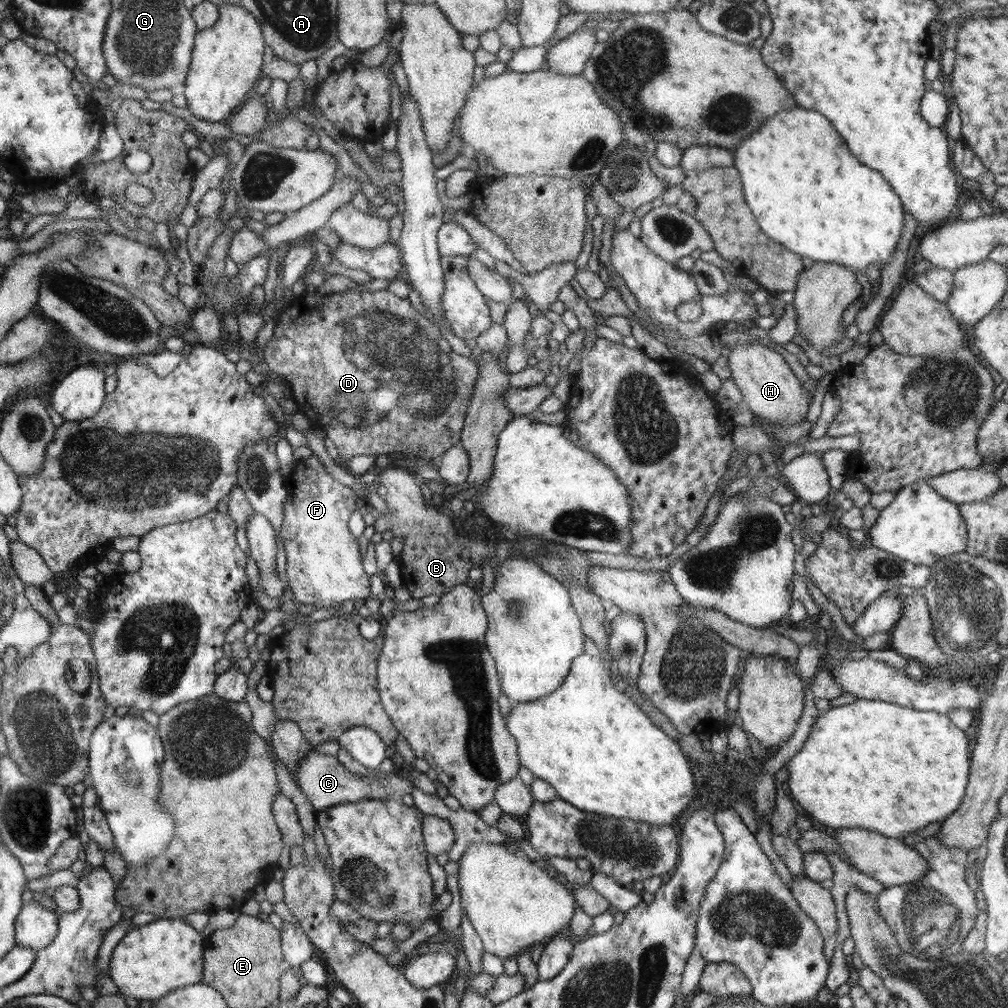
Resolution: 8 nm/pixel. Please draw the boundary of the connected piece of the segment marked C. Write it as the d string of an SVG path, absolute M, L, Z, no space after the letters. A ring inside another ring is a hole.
M310 750L306 758L302 758L296 772L298 787L303 791L309 802L312 803L316 812L323 809L343 804L354 803L360 800L380 800L390 802L395 799L401 799L404 796L410 796L415 790L414 784L406 776L398 773L389 773L388 775L378 772L377 776L359 776L350 772L337 757L326 755Z

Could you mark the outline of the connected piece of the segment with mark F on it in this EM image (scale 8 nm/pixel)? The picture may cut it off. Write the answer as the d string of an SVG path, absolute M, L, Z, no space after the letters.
M312 454L307 459L299 460L292 474L285 478L284 485L288 489L288 496L284 502L284 522L280 530L280 538L284 544L286 552L286 576L288 576L289 588L293 592L292 600L301 604L310 604L314 610L320 608L336 608L346 600L354 600L358 604L363 603L365 599L372 595L371 589L374 580L362 567L362 554L358 540L350 533L348 520L352 512L360 506L364 506L353 491L330 476L326 472L324 464L318 460L318 456Z

